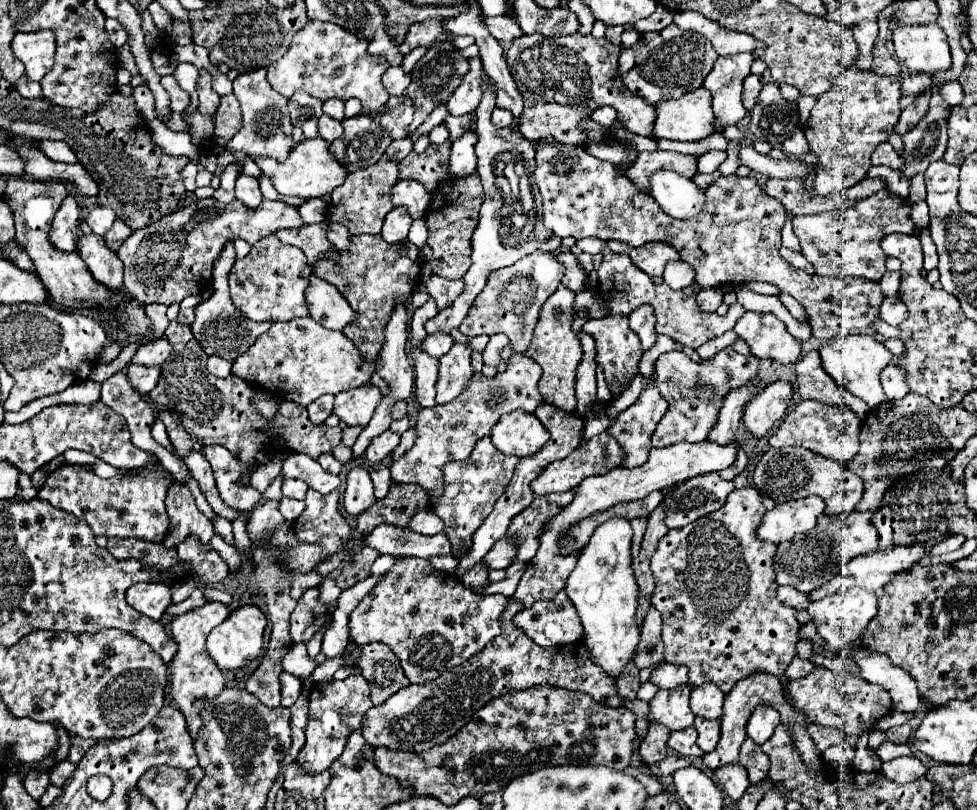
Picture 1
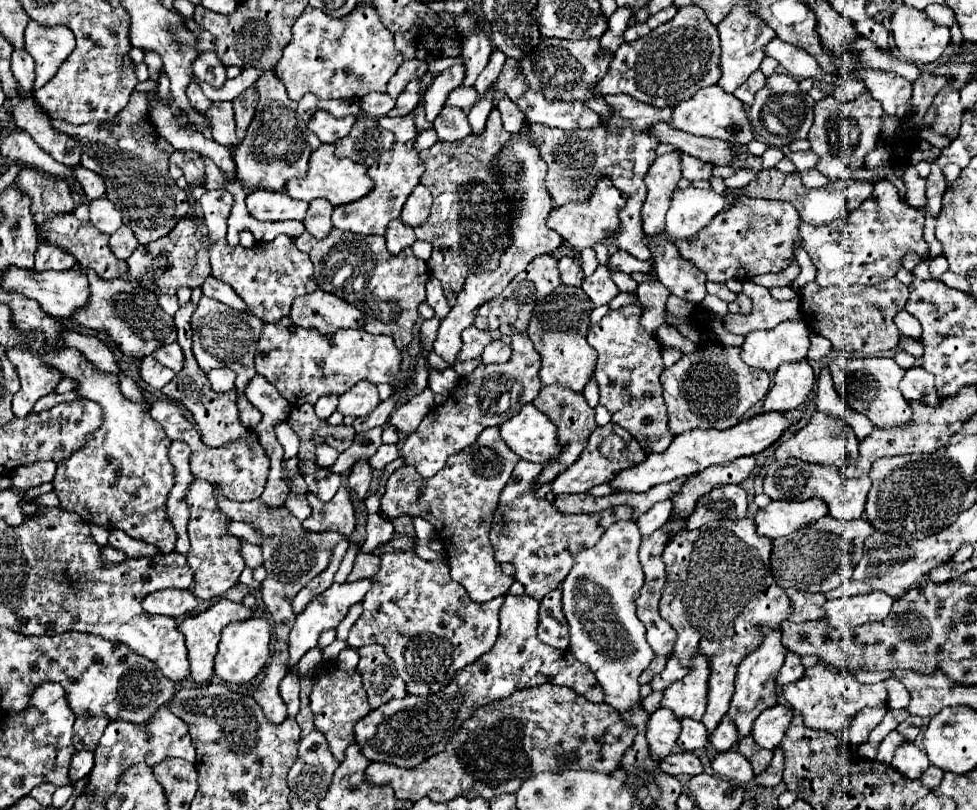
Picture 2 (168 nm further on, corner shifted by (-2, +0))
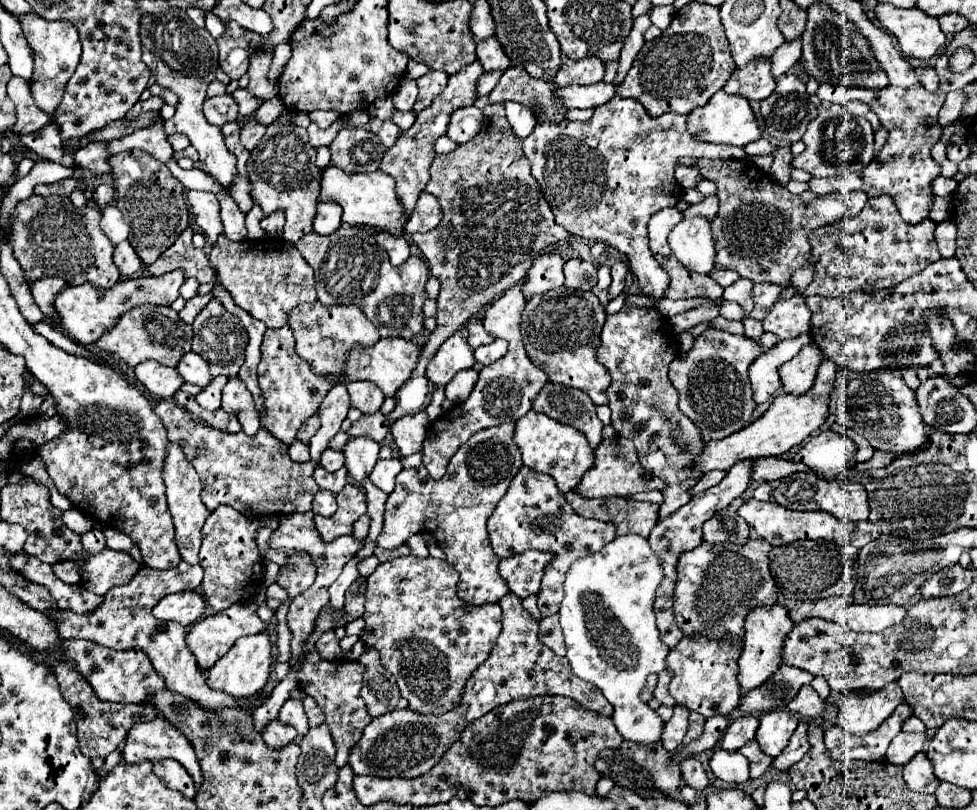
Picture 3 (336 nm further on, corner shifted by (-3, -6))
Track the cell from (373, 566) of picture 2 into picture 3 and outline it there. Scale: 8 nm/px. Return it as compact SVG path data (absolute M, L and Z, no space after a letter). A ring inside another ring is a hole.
M360 593L360 595L346 595L346 617L360 617L360 613L358 613L358 607L362 607L364 605L364 593Z

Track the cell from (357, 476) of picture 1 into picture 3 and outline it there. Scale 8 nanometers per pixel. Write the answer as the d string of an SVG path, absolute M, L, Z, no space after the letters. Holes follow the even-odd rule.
M350 437L342 453L346 455L346 469L356 483L362 483L378 461L380 445L370 437Z

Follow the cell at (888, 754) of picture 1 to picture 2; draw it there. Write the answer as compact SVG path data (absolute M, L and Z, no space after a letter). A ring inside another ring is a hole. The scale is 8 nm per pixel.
M901 743L895 749L891 765L899 773L903 773L905 777L917 779L917 773L921 773L921 771L925 771L929 767L929 759L927 759L925 751L921 751L917 745L913 745L913 743Z

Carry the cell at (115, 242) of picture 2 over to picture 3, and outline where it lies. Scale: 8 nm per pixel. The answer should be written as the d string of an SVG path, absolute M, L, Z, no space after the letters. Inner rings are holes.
M122 241L122 243L116 245L114 263L118 265L118 269L120 269L120 273L124 277L132 277L136 271L140 271L144 267L140 257L136 255L136 251L132 249L132 245L128 241Z

